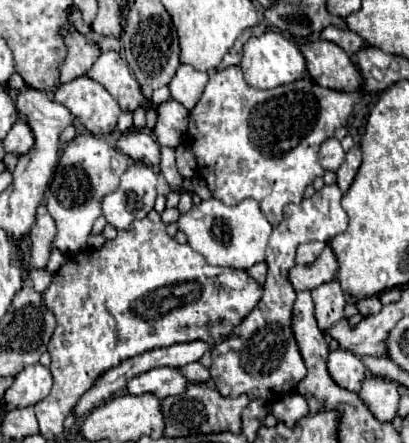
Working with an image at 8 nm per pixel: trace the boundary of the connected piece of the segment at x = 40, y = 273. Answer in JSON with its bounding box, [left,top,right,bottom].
[30,270,52,292]

